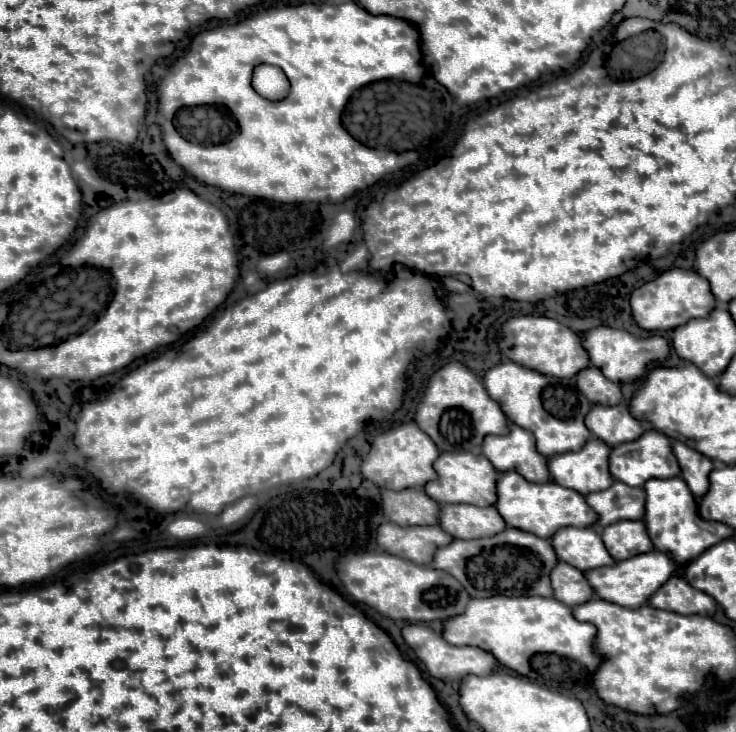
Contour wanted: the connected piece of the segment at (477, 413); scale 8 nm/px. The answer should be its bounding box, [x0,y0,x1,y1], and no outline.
[414,362,508,452]

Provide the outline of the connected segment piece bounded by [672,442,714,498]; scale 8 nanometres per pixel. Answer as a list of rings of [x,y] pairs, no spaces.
[[[674,442],[672,452],[678,458],[680,476],[688,484],[690,492],[694,494],[694,498],[702,498],[708,492],[708,474],[712,472],[714,462],[694,448],[686,446],[684,442]]]

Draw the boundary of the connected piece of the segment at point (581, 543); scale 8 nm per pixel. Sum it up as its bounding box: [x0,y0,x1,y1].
[550,528,614,572]

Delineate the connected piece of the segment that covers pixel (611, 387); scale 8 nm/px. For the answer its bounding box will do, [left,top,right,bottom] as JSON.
[576,366,622,406]

